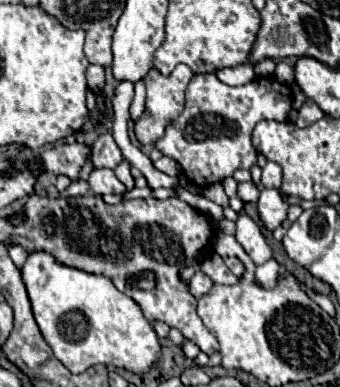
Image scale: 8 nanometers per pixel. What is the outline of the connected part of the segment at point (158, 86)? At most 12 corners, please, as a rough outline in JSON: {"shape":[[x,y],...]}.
{"shape":[[193,72],[145,76],[145,112],[135,122],[139,142],[155,144],[165,124],[183,112]]}

